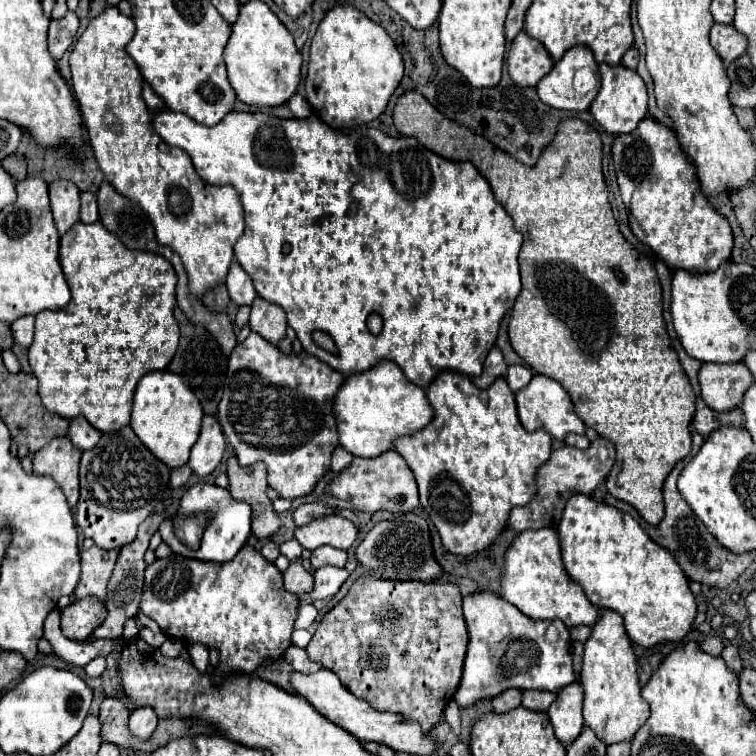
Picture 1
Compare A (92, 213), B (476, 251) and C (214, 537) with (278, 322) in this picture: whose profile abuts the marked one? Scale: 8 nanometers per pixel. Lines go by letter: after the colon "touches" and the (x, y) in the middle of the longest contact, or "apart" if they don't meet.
A: apart
B: touches (277, 304)
C: apart

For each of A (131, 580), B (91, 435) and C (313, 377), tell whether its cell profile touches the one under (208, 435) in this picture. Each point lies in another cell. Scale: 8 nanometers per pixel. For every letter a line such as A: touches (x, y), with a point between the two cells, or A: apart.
A: apart
B: apart
C: touches (223, 434)

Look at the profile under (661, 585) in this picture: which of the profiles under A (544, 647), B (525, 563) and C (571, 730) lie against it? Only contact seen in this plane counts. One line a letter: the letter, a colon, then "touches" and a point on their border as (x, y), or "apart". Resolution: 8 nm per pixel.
A: apart
B: touches (570, 576)
C: apart

